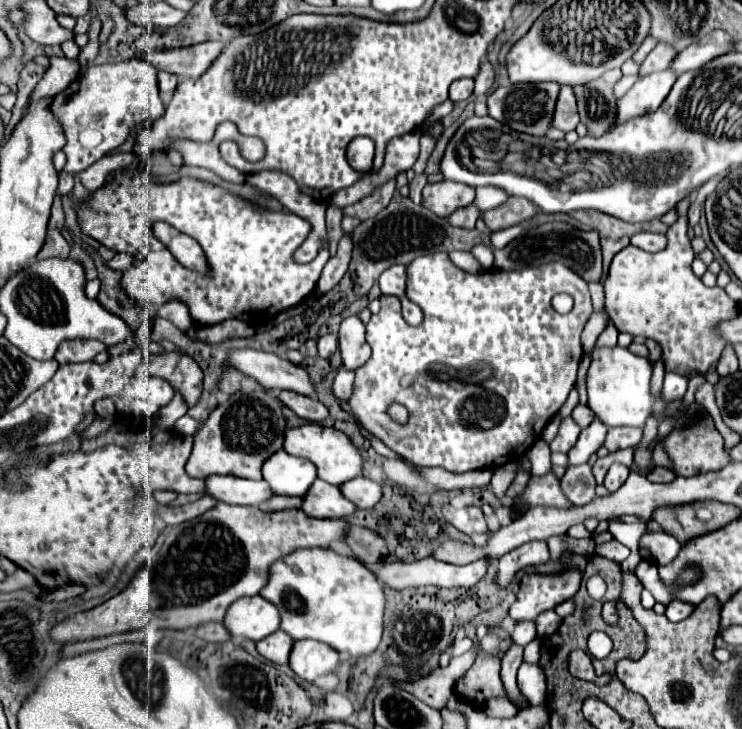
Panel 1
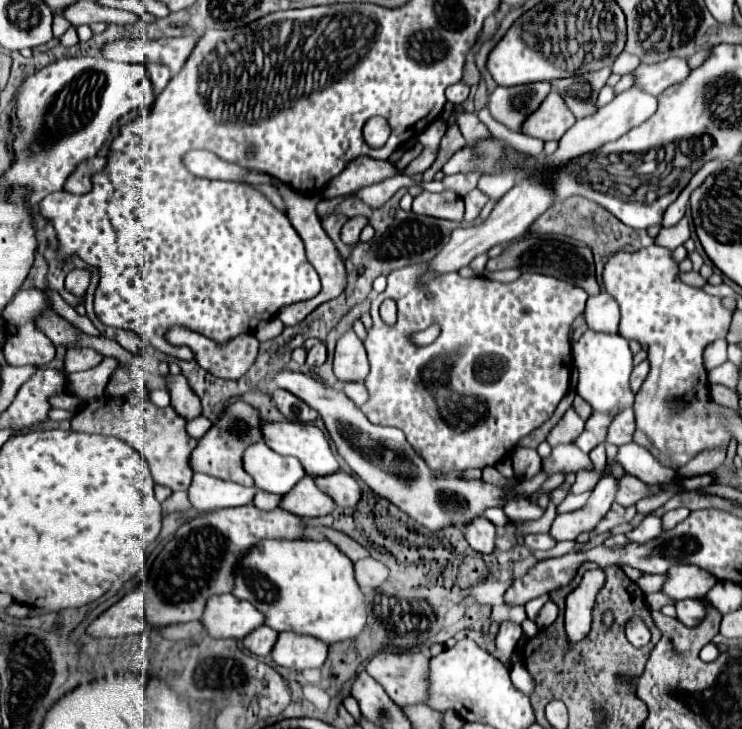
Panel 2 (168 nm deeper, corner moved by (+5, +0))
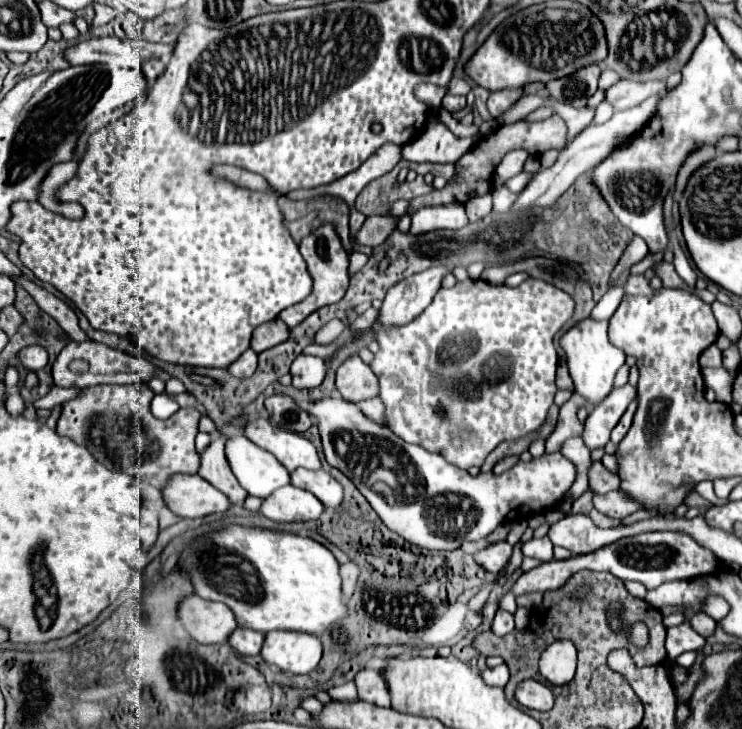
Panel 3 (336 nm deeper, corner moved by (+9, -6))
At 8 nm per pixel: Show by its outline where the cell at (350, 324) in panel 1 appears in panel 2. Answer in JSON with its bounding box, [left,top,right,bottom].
[334,330,370,382]

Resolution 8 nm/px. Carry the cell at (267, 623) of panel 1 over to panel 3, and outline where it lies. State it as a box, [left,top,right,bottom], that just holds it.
[178,594,238,644]

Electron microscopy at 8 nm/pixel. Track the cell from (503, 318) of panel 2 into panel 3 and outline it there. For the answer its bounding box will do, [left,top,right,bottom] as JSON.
[370,278,574,470]

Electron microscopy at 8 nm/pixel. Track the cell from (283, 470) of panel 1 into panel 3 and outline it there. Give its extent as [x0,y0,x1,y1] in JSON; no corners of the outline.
[226,436,290,498]

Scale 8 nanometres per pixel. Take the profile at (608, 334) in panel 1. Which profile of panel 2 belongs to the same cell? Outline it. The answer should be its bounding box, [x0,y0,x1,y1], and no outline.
[584,294,620,332]

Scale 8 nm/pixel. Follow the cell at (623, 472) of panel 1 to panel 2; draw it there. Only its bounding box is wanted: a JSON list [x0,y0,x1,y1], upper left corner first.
[550,476,616,540]

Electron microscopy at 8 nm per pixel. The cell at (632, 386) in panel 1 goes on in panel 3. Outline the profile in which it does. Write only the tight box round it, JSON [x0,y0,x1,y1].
[560,318,626,406]

